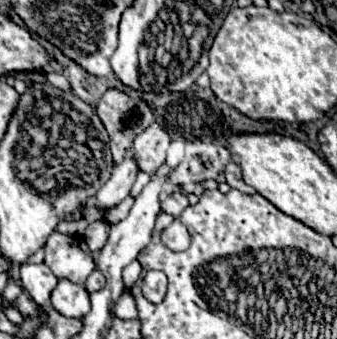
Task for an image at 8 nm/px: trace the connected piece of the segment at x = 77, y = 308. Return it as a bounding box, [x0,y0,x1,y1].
[51,278,91,318]

